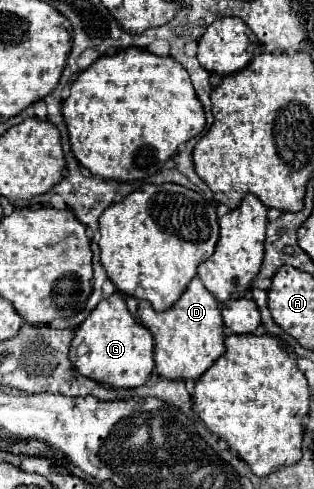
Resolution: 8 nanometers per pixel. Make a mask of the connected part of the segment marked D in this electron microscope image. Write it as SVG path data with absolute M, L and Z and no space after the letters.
M194 277L180 299L166 311L154 311L150 303L138 303L140 323L154 335L154 359L160 377L166 379L198 379L224 353L224 323L218 301Z

